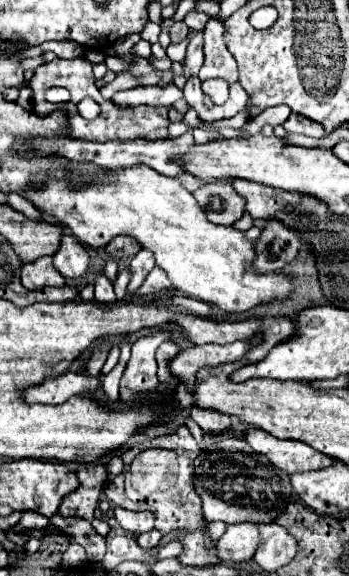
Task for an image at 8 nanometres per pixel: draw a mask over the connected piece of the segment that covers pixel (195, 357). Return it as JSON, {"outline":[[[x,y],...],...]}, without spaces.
{"outline":[[[258,335],[248,343],[244,341],[236,341],[230,345],[190,345],[188,349],[180,351],[172,361],[170,361],[170,371],[176,373],[176,379],[192,389],[194,381],[196,381],[196,371],[200,367],[216,367],[222,363],[232,363],[244,357],[244,353],[248,349],[252,349],[254,345],[258,345],[260,339]]]}

